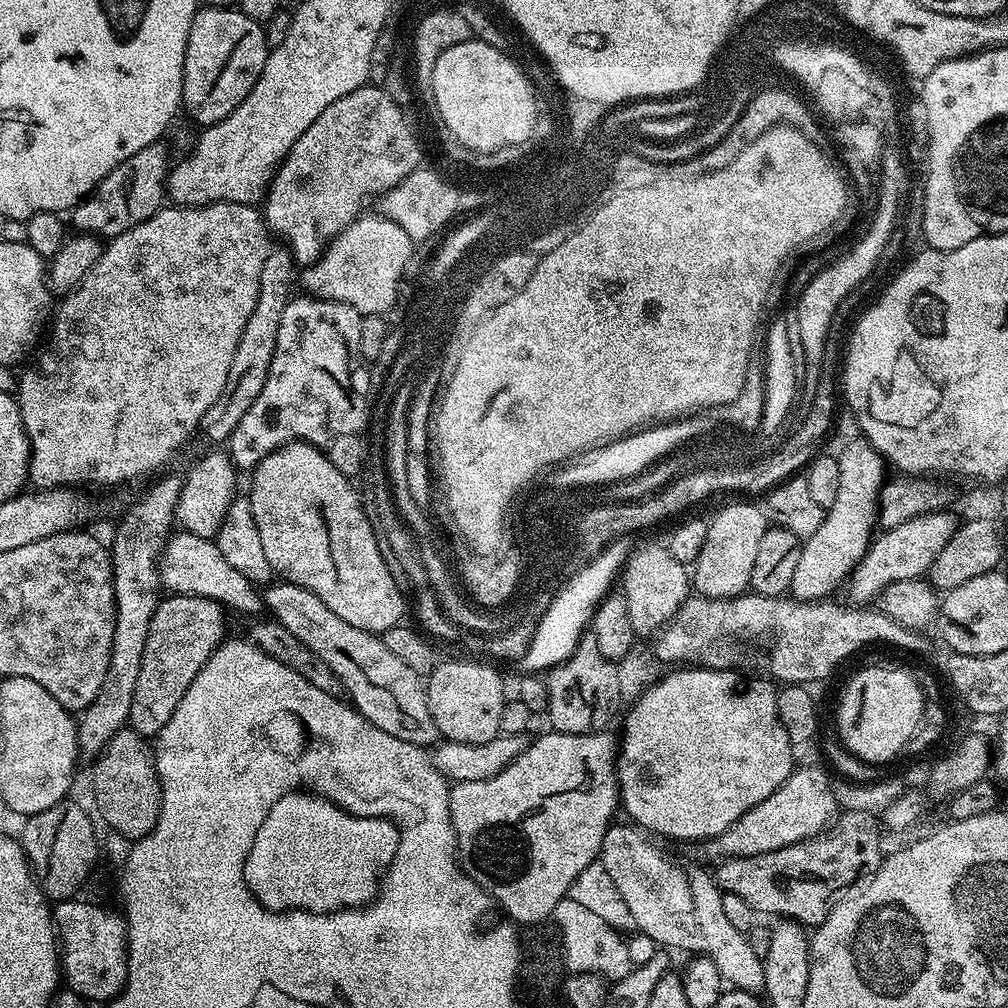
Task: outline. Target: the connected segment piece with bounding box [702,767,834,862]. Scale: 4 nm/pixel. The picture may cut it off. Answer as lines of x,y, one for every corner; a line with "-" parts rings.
797,767
770,794
754,806
754,810
746,810
730,830
718,834
713,840
703,841
702,848
712,862
719,862
730,856
753,856
754,854
770,854
774,850
782,850
786,846
794,846
798,842
808,840
812,836
821,835
829,827
833,819
832,792
828,789
828,780
820,768

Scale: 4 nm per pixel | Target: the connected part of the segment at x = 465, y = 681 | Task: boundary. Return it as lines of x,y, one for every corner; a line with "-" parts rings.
455,658
449,664
439,663
427,677
426,691
434,726
444,740
459,744
481,744
501,735
502,710
506,703
504,680
488,662

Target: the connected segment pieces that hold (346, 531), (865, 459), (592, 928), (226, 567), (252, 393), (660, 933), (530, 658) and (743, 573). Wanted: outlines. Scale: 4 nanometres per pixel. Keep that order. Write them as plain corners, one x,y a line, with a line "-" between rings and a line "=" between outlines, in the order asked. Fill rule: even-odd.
295,440
262,458
251,476
252,489
246,492
246,497
258,524
263,553
281,581
302,586
310,590
310,594
318,594
318,598
322,598
342,622
350,622
350,626
358,626
358,630
383,634
405,619
405,593
396,584
382,558
365,501
361,494
356,493
353,481
340,471
328,453
304,440
=
857,438
838,452
838,459
838,494
825,511
822,526
803,541
798,566
794,566
790,592
798,600
820,602
831,597
828,595
852,575
852,569
866,554
878,528
880,490
886,483
884,457
867,440
=
566,898
558,902
554,913
554,923
560,930
563,963
568,963
567,971
597,972
599,976
615,982
621,980
634,965
630,962
628,941
598,914
586,910
579,898
=
180,530
168,537
164,552
158,557
160,582
169,593
177,596
201,596
217,600
225,609
256,612
262,608
262,592
248,581
245,574
226,562
215,539
=
273,247
262,266
262,278
258,278
258,302
254,302
254,314
246,318
242,338
238,338
238,350
234,350
234,359
230,362
230,375
226,378
226,386
222,386
222,395
200,419
202,432
216,443
213,445
223,445
231,438
233,430
242,422
242,414
246,414
246,410
254,406
254,398
258,398
258,394
262,394
262,386
266,386
270,362
274,362
274,346
278,346
278,326
282,322
282,310
286,310
289,300
294,296
292,253
281,248
=
614,822
606,830
606,838
602,838
602,846
600,847
600,854
598,857
599,863
603,864
606,874
610,874
610,882
614,882
615,888
618,890
618,894
622,894
622,902
626,902
626,906
630,910
630,914
634,917
634,922
636,923
636,928
639,931
644,932
650,938
654,938
654,942
661,949
673,950
672,948
677,948
680,952
688,952
687,954
699,954
710,958
710,962
714,962
714,966
718,966
718,974
720,975
721,981
725,985
731,986
733,988
740,988
744,992
751,992
753,994
763,993
764,990
764,961
760,960
757,955
753,953
753,947
750,946
747,935
745,933
739,932
735,926
731,924
726,918
726,913
722,911
722,898
724,893
721,892
720,887
716,884
713,873
708,872
704,868
699,868
696,864
687,864
684,860
675,860
668,852
663,852
656,843
653,842
641,829
633,826
631,823
=
633,535
621,536
608,545
596,558
589,559
585,566
579,567
561,586
551,600
549,608
536,626
531,644
520,659
522,669
528,674
540,674
555,668
577,648
600,604
602,597
613,589
615,578
623,571
625,561
635,551
636,540
=
728,504
716,517
708,520
706,542
690,572
690,584
699,595
706,598
742,596
750,588
750,570
754,570
754,557
762,534
770,526
765,509
756,504

